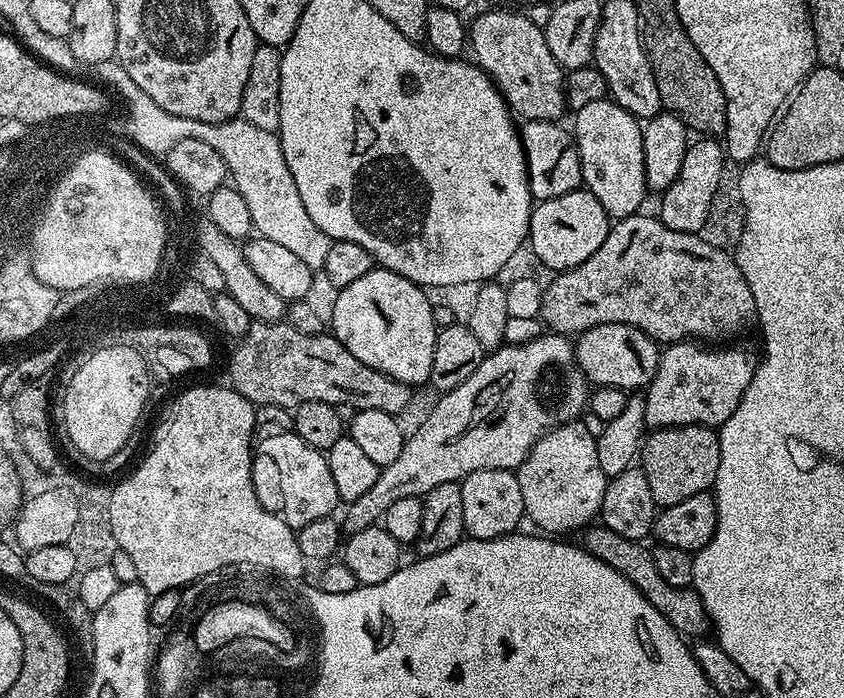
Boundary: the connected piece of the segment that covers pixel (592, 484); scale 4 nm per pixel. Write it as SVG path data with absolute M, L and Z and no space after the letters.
M575 420L553 428L541 436L532 448L531 454L520 464L516 473L522 493L525 517L532 520L540 529L548 534L564 534L560 532L579 531L587 527L600 512L602 498L605 497L605 486L608 478L599 465L597 442L592 430L588 430L581 421Z

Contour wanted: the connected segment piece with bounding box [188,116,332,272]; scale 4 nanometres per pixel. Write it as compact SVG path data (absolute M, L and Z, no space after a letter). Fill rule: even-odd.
M241 116L224 123L206 123L200 122L198 119L192 119L192 128L188 128L188 132L194 132L193 139L206 143L227 163L233 187L239 190L246 201L246 206L249 207L253 229L259 235L266 237L267 240L281 243L286 250L293 251L314 272L321 271L332 241L324 231L318 230L318 226L311 221L306 206L302 206L298 186L294 183L294 176L290 173L290 168L286 166L286 158L285 154L282 153L279 135L251 125Z

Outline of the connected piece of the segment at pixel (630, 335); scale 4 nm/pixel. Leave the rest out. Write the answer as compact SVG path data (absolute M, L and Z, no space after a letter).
M610 322L594 326L575 337L576 361L593 385L625 390L644 390L658 370L661 345L629 324Z

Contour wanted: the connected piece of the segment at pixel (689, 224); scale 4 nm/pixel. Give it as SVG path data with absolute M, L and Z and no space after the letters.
M693 139L689 143L686 158L682 158L682 170L678 170L678 178L674 178L674 182L670 182L668 189L659 197L660 212L658 211L658 219L666 226L670 226L670 230L699 234L706 222L706 214L710 214L710 206L718 199L718 193L722 187L720 179L724 176L724 164L726 165L726 148L721 141L720 144L716 141L719 139L708 139L712 140Z

